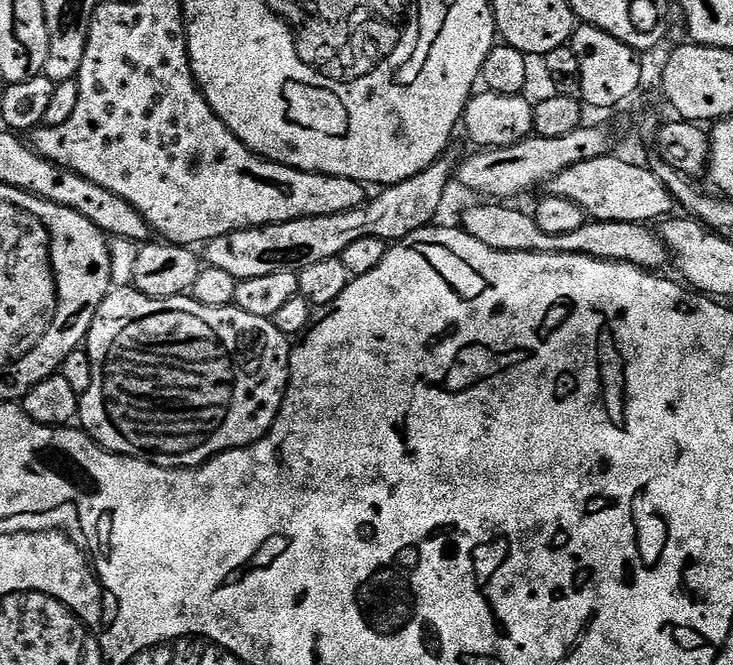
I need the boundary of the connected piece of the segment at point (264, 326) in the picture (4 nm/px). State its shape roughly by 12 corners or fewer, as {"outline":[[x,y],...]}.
{"outline":[[112,288],[79,427],[199,468],[256,444],[289,337],[235,306]]}

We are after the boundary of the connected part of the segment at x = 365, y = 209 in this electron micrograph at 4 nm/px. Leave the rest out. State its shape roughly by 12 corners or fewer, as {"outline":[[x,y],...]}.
{"outline":[[458,160],[342,214],[263,224],[202,248],[236,281],[300,273],[362,238],[429,227]]}

